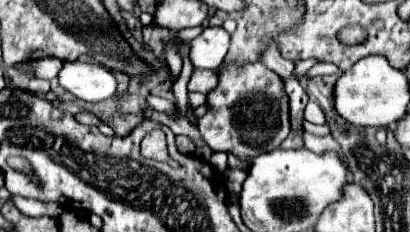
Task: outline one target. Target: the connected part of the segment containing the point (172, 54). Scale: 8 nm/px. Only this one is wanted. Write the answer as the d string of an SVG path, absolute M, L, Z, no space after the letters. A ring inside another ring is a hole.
M170 43L168 49L166 49L166 63L168 63L168 69L170 69L174 81L176 81L178 75L180 75L180 69L182 69L182 59L180 59L180 55L176 53L176 45L174 45L174 43Z

